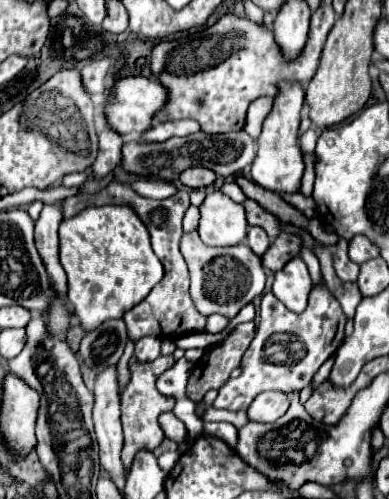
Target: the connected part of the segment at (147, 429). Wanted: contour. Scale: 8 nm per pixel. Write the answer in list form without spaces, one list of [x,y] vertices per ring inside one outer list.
[[[157,356],[153,362],[139,362],[135,358],[129,360],[129,372],[131,372],[131,378],[129,378],[129,384],[123,388],[121,392],[121,422],[123,422],[123,436],[125,436],[125,442],[123,442],[123,450],[121,450],[121,460],[125,462],[125,468],[129,470],[137,450],[155,450],[161,442],[163,442],[163,430],[157,422],[159,414],[163,412],[171,412],[173,406],[175,406],[175,400],[173,398],[167,398],[167,396],[161,396],[155,388],[155,380],[167,370],[173,366],[173,356]]]

